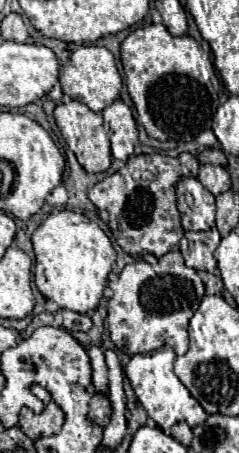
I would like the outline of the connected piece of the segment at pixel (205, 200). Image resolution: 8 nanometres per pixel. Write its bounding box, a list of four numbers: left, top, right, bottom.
[176,178,215,230]

